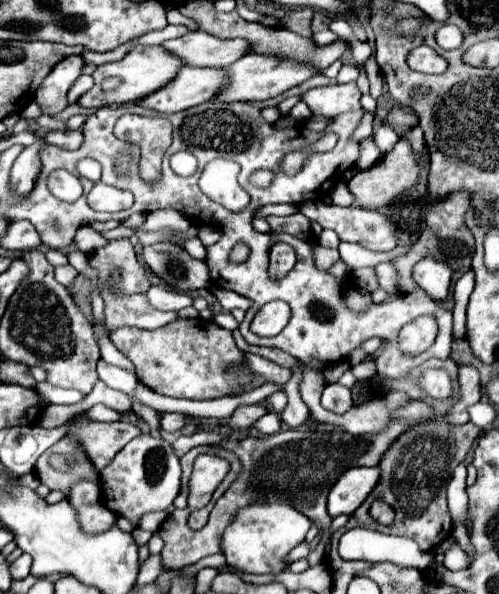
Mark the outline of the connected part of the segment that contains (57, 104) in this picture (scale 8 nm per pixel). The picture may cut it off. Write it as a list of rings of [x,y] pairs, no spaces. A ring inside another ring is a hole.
[[[65,56],[43,80],[39,90],[35,92],[35,100],[39,102],[45,114],[55,116],[67,106],[67,90],[81,76],[83,66],[85,66],[83,56]]]

